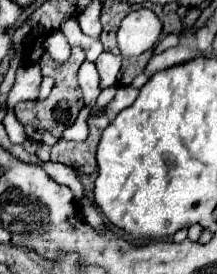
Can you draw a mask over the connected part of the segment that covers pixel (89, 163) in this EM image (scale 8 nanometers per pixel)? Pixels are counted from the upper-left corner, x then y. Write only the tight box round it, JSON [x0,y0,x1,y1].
[52,114,110,174]

